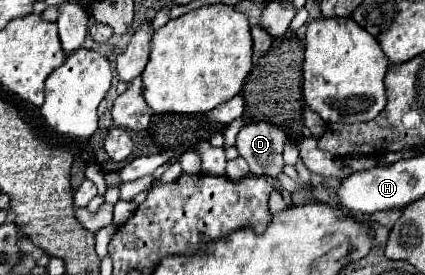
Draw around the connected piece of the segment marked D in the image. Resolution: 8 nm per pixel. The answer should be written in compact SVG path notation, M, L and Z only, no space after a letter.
M249 123L241 127L235 147L257 177L279 179L283 175L285 133L271 123Z

